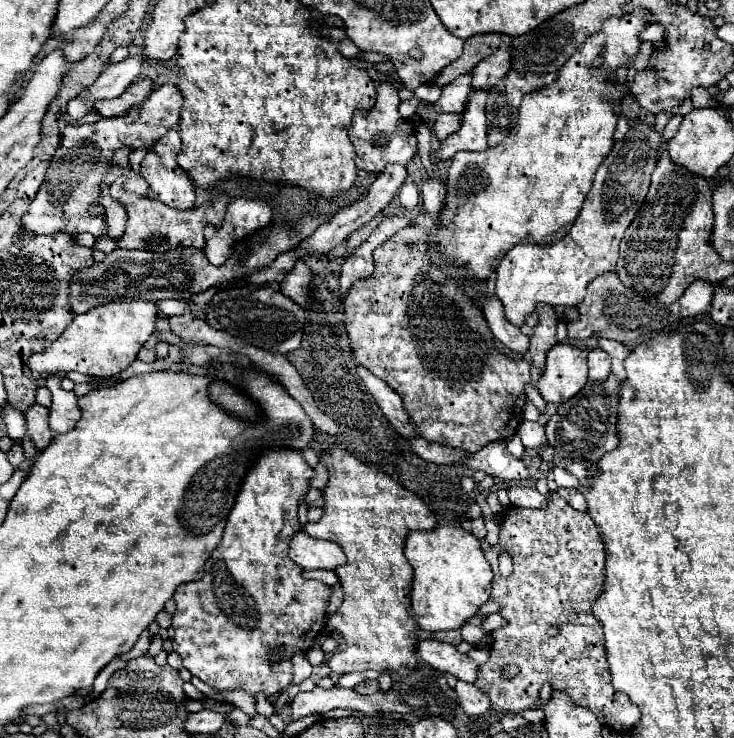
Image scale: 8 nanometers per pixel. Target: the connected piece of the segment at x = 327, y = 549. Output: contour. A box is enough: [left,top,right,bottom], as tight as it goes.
[289,530,345,570]

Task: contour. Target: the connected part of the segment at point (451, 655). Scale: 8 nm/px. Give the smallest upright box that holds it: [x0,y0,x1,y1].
[417,640,477,682]

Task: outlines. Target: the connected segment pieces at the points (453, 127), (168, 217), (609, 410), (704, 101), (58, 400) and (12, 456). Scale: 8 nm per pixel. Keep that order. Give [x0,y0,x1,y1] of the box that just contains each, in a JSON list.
[[435,114,461,140],[109,175,229,252],[547,374,619,462],[691,88,717,108],[45,378,81,434],[7,442,25,468]]

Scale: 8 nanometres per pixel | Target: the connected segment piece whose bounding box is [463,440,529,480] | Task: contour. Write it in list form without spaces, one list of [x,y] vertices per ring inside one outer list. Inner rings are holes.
[[[497,440],[495,444],[487,444],[479,452],[469,454],[467,460],[463,460],[463,466],[469,470],[483,470],[485,474],[497,476],[501,480],[529,478],[523,460],[509,454],[503,440]]]

